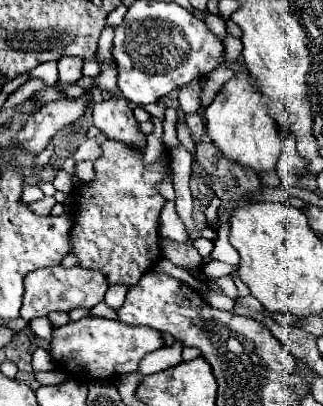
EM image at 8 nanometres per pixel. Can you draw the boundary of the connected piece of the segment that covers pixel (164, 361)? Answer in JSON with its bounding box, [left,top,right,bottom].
[136,341,182,375]

